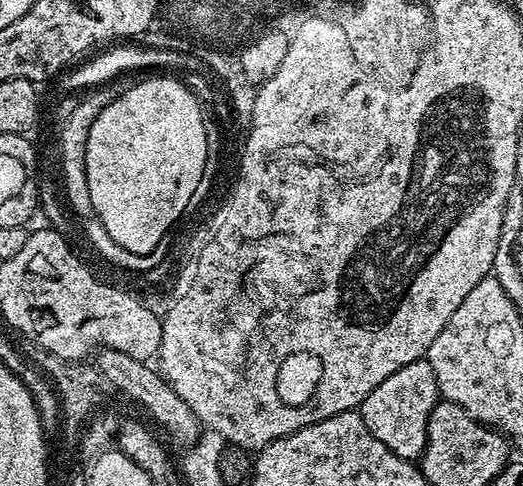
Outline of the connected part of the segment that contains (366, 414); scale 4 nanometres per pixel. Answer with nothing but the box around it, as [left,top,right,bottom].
[360,358,440,460]

